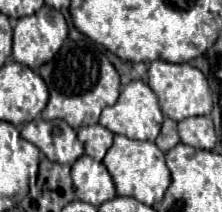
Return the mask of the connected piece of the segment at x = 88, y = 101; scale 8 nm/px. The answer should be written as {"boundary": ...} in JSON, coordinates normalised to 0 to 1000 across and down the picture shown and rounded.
{"boundary":[[[297,189],[252,274],[234,274],[234,292],[207,292],[180,321],[180,358],[198,368],[225,425],[216,500],[189,519],[198,566],[279,557],[333,613],[351,613],[369,594],[432,585],[459,509],[505,500],[532,472],[541,358],[468,245],[477,236],[414,189],[360,189],[360,198]]]}

